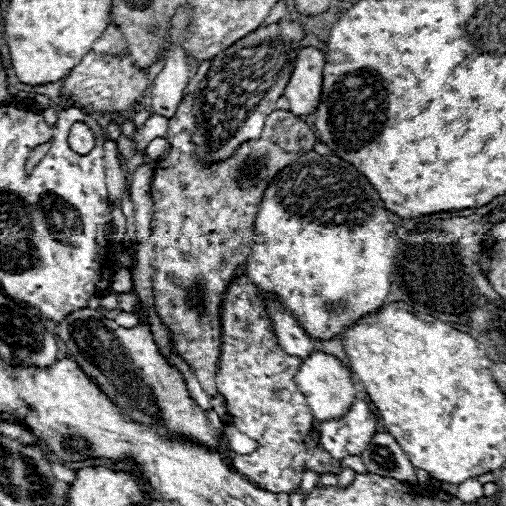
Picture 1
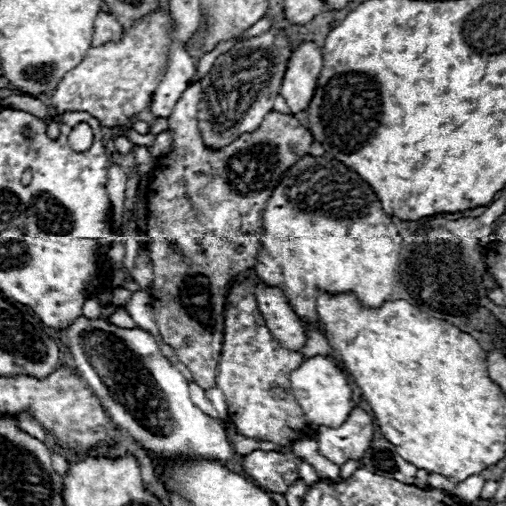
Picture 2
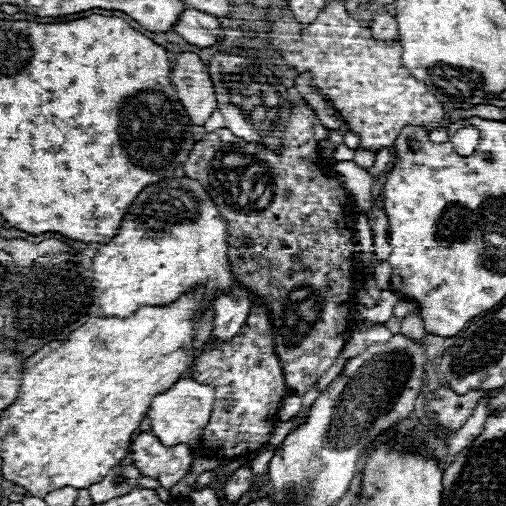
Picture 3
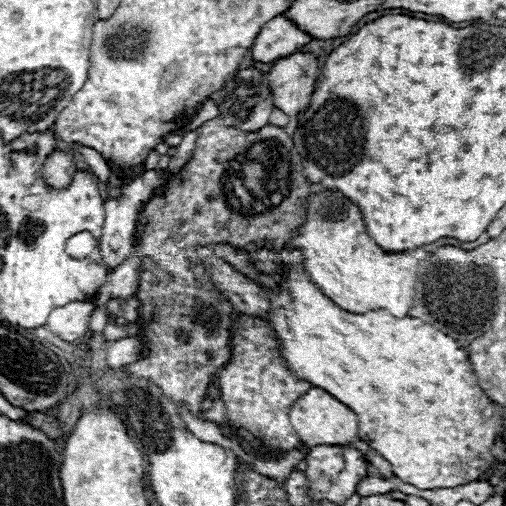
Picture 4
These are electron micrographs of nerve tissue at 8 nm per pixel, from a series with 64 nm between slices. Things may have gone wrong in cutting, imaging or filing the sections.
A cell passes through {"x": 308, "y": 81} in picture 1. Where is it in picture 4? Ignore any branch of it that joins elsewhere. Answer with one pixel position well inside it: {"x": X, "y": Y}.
{"x": 291, "y": 80}

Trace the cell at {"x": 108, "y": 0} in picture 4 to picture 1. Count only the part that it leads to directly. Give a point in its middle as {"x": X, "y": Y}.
{"x": 113, "y": 40}

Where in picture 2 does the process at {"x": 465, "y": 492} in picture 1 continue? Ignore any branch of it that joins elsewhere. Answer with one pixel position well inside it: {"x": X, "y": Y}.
{"x": 468, "y": 491}

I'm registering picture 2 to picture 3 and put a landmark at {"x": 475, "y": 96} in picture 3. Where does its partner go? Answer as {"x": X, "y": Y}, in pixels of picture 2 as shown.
{"x": 17, "y": 89}

